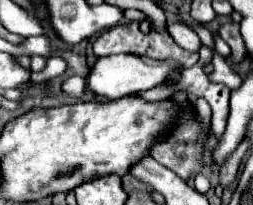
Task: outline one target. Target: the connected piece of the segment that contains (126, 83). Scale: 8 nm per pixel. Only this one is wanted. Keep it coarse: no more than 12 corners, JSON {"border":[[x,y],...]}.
{"border":[[136,54],[102,56],[86,86],[106,98],[148,90],[178,68]]}

